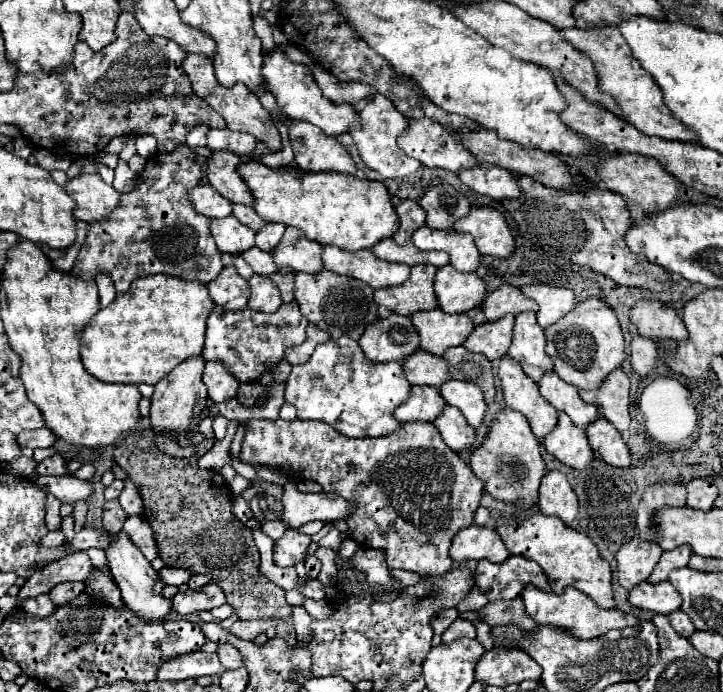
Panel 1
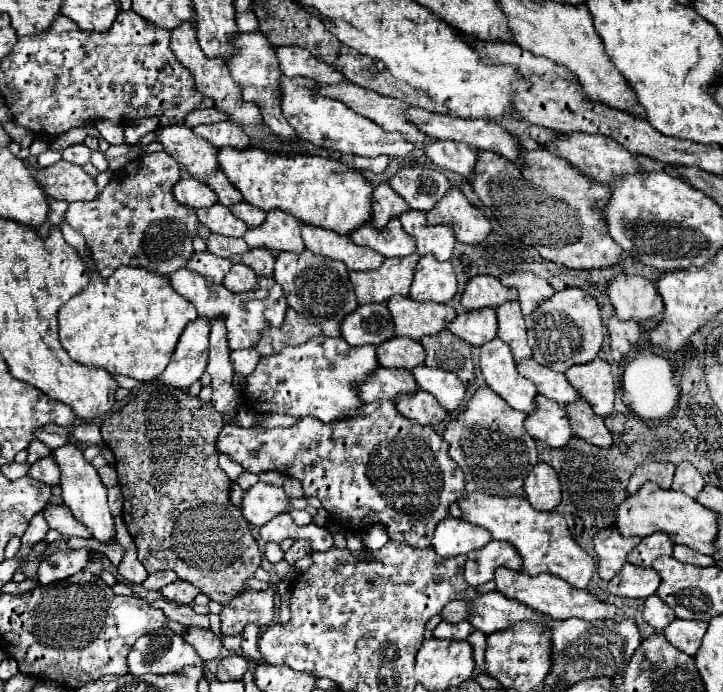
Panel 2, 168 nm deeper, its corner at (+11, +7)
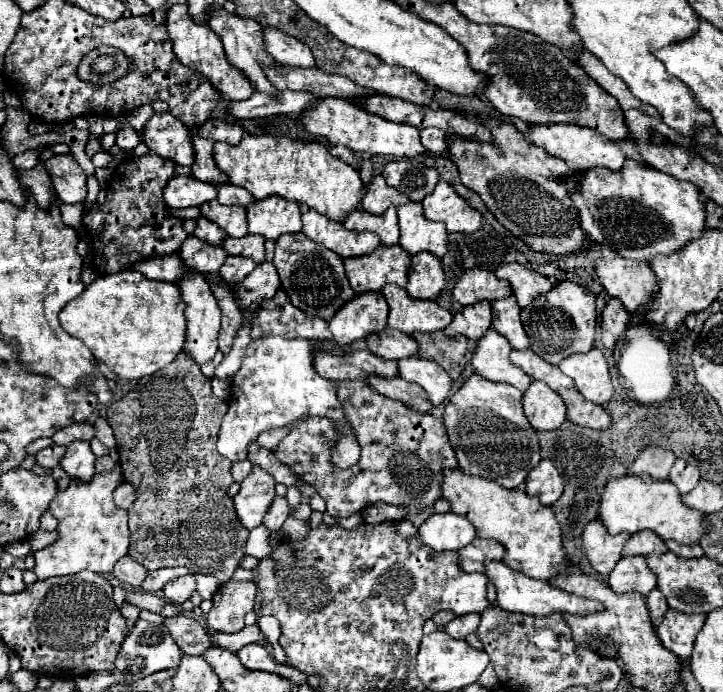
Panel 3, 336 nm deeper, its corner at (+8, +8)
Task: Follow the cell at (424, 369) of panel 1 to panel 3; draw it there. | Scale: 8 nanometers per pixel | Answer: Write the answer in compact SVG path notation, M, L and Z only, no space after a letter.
M385 328L379 334L371 334L367 336L367 348L371 350L371 354L383 358L383 360L403 360L403 358L411 358L417 356L419 346L413 340L413 336L403 334L399 330L393 328Z

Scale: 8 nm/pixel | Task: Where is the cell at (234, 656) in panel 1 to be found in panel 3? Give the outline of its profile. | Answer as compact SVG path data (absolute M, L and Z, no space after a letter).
M179 614L175 618L165 618L165 628L173 636L173 640L179 644L183 654L199 656L213 646L213 638L209 636L207 626L203 626L203 622L191 616Z

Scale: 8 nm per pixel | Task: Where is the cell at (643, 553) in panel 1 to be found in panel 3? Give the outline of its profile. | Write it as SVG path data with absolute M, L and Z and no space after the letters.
M593 520L585 526L583 530L583 548L585 548L585 554L591 562L591 566L607 576L615 564L621 560L621 550L623 550L623 544L631 538L631 534L623 532L623 534L609 534L605 524L601 520Z

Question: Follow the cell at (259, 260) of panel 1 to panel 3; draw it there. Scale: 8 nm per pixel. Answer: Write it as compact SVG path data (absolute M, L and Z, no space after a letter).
M205 216L197 218L197 228L195 228L195 236L207 244L215 244L221 246L223 240L227 238L227 232L223 232L223 228L219 228L217 224L211 224L211 220L207 220Z

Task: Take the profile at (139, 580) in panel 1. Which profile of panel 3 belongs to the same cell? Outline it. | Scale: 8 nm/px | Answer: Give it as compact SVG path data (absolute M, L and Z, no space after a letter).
M77 440L67 446L67 452L61 460L61 468L75 482L87 482L95 476L95 456L89 448L89 442Z

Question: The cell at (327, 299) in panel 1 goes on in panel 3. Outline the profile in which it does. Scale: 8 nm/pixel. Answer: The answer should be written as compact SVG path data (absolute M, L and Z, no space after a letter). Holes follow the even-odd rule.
M283 234L275 242L275 258L273 264L279 272L281 286L287 292L291 304L303 310L307 316L317 316L325 322L331 322L335 312L349 300L355 298L355 292L347 280L343 258L321 244L315 244L303 234ZM299 236L299 238L297 238Z

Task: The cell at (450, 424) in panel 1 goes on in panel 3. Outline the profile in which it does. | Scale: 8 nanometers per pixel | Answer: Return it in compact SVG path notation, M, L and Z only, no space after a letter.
M371 378L369 380L369 386L375 388L377 392L381 392L387 398L393 398L393 400L403 402L413 412L429 414L431 408L433 408L431 400L427 400L427 392L423 392L423 388L419 388L417 384L411 384L411 382L403 380L403 378L395 378L395 380Z

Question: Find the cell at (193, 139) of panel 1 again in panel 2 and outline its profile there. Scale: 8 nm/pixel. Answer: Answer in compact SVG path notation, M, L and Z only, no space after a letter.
M216 107L196 109L196 111L192 111L192 113L186 117L184 125L196 127L196 125L202 125L202 123L216 123L216 121L220 121L220 113L222 113L222 111L216 109Z

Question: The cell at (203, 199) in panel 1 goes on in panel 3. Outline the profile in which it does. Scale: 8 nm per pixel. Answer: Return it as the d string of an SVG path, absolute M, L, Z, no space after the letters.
M175 176L163 188L163 196L171 208L189 208L215 200L217 188L193 176Z

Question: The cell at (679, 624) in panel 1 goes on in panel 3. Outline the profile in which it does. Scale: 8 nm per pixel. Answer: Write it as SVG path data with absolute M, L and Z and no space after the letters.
M655 588L655 590L647 596L647 604L649 604L649 612L651 612L651 622L657 626L657 624L663 620L663 616L667 614L667 610L669 610L667 600L665 600L665 596Z

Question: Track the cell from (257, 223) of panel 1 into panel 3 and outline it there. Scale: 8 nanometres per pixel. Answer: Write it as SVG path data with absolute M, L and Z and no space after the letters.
M195 128L191 132L193 132L193 148L195 148L195 164L191 166L191 174L201 182L209 182L213 186L227 184L229 182L227 176L223 176L223 172L217 168L213 158L213 142L207 138L199 138Z

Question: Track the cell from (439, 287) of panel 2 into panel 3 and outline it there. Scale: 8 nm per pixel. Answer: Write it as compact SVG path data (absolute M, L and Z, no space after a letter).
M419 252L411 260L409 282L405 290L409 292L411 298L435 300L443 288L445 288L445 272L441 260L437 256L431 256L431 252Z

